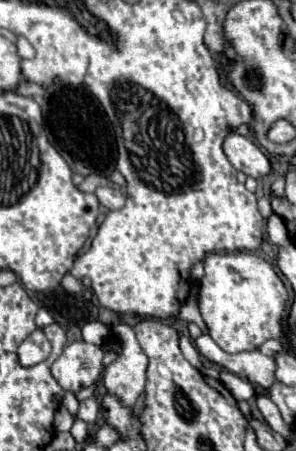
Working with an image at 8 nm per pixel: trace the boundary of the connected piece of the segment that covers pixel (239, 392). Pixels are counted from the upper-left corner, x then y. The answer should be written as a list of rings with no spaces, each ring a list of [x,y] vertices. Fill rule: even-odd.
[[[222,373],[220,381],[230,389],[230,393],[236,397],[236,401],[250,401],[256,395],[256,389],[252,387],[252,383],[248,383],[246,379],[240,379],[238,375]]]

